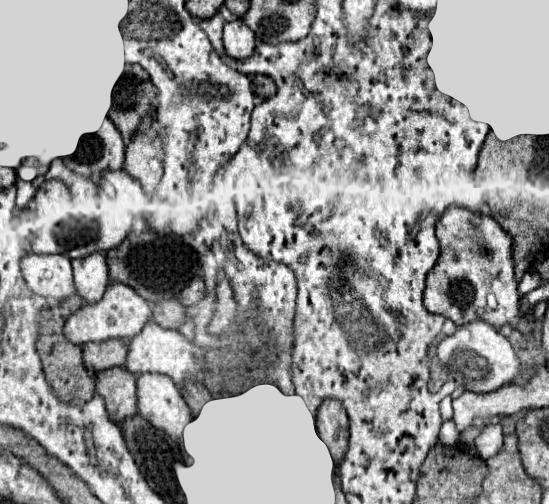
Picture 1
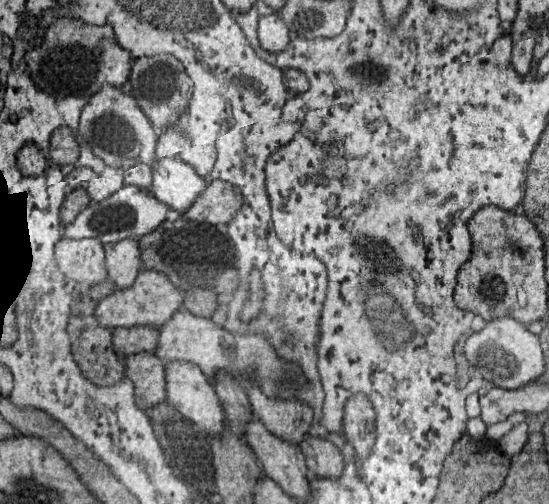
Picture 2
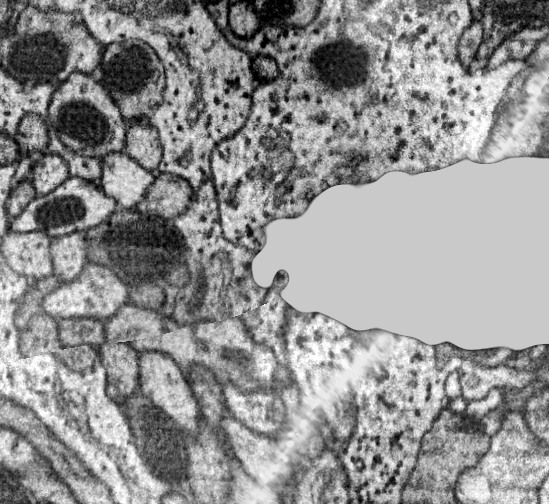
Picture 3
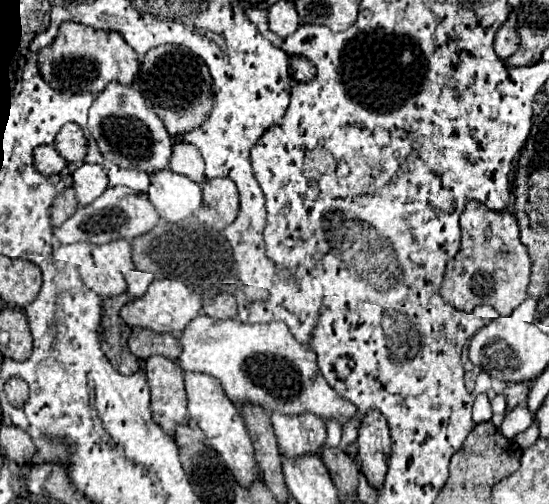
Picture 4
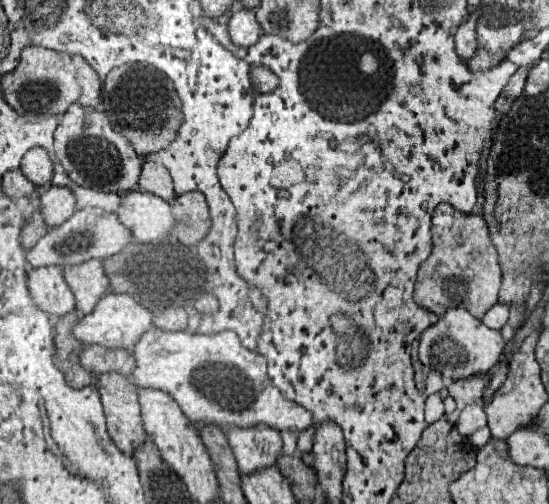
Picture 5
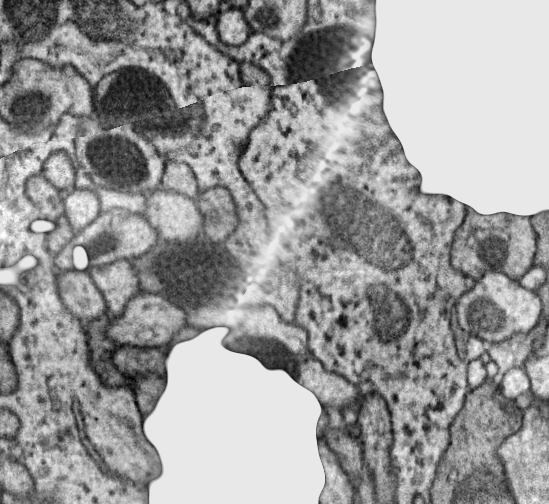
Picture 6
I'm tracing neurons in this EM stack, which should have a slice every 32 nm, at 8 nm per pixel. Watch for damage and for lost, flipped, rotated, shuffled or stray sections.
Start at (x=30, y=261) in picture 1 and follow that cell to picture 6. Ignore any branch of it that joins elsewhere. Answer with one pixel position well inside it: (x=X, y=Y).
(x=78, y=292)

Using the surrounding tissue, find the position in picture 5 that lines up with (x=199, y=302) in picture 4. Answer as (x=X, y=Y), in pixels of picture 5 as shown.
(x=147, y=315)

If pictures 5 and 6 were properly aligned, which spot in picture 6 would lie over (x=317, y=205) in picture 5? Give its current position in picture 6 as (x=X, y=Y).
(x=347, y=175)

